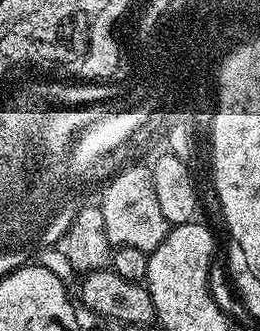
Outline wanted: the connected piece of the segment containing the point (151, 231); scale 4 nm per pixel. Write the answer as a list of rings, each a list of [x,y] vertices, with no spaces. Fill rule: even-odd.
[[[131,165],[115,171],[105,180],[106,188],[102,191],[102,200],[96,206],[104,213],[104,233],[108,233],[108,241],[114,247],[131,247],[144,252],[152,252],[160,241],[169,233],[171,224],[160,209],[156,188],[152,185],[150,167]]]

